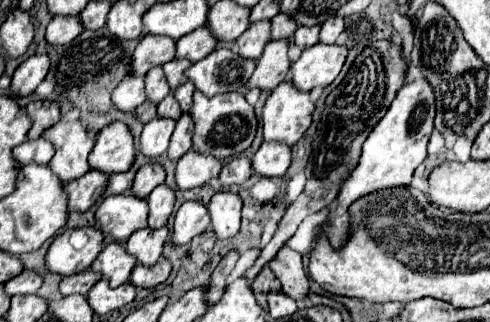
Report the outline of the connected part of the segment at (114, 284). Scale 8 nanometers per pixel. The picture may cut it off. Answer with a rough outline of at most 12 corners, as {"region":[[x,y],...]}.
{"region":[[110,242],[90,270],[118,288],[130,278],[136,260],[124,244]]}

